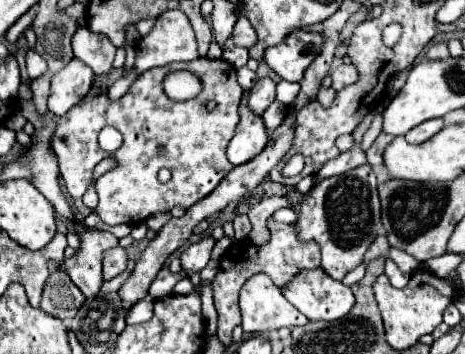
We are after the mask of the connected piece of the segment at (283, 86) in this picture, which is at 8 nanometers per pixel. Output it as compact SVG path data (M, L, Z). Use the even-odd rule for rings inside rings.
M280 81L280 83L278 83L278 87L276 87L276 101L280 101L282 105L286 105L286 107L288 107L288 105L296 99L298 91L300 91L300 85L298 85L298 83Z

